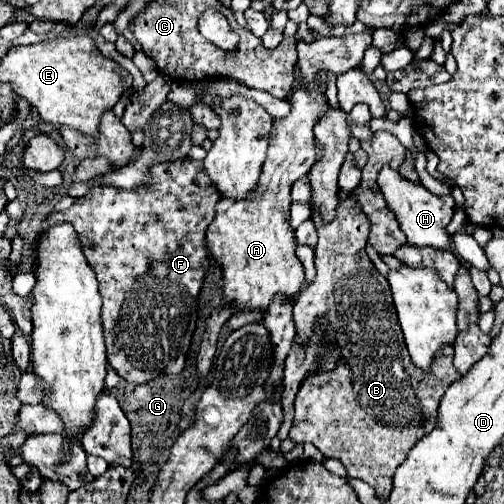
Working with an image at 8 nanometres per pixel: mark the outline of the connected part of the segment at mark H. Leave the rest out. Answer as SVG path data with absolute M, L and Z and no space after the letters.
M384 167L380 171L378 185L380 185L380 191L382 191L388 207L396 213L396 217L400 221L400 227L402 227L404 235L408 237L408 241L412 245L416 245L416 247L434 247L434 249L440 249L440 251L450 249L452 239L446 231L446 225L452 221L452 215L454 215L452 195L446 195L446 197L432 195L426 187L404 179L400 173L396 173L388 167Z

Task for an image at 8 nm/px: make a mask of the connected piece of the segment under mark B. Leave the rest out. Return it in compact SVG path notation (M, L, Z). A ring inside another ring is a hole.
M354 191L348 193L346 199L338 199L336 217L328 223L320 217L318 209L312 207L310 211L312 221L318 229L318 245L314 259L316 277L300 291L300 297L294 303L292 319L296 325L296 341L298 345L308 347L312 337L316 335L316 327L320 323L328 323L332 343L340 345L340 355L348 353L348 357L344 357L344 361L338 361L332 371L318 369L302 381L295 398L294 420L288 437L295 443L312 443L316 449L322 451L324 457L338 459L346 467L350 477L366 481L376 491L378 499L386 501L392 489L392 475L396 467L402 465L412 445L420 441L428 431L432 431L440 397L444 395L448 385L454 383L454 379L460 379L460 373L452 365L454 349L444 349L444 353L436 357L436 367L432 367L428 373L412 365L412 359L402 339L402 329L398 325L390 285L386 277L378 273L374 263L370 263L370 257L364 251L370 221L362 213Z

